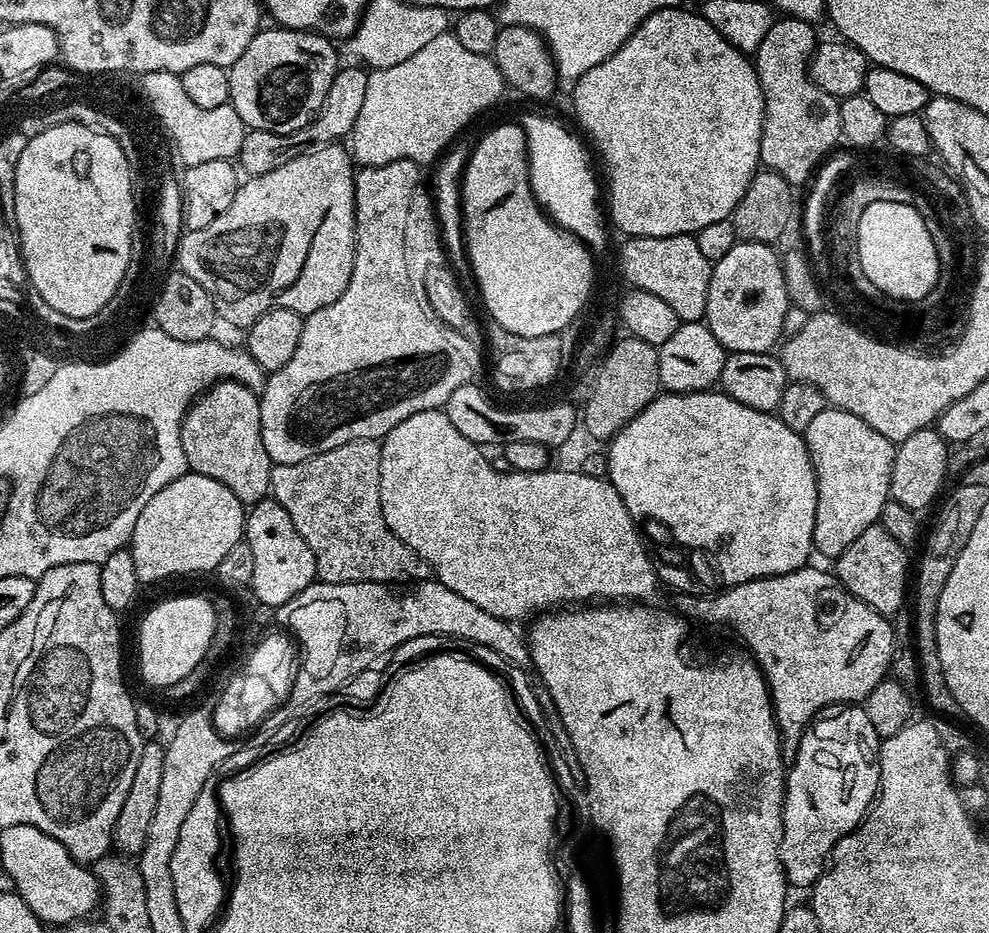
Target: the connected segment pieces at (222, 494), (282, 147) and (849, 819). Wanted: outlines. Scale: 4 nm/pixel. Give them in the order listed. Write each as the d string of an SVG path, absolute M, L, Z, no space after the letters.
M187 471L174 482L167 484L138 514L138 522L132 527L130 551L134 558L134 570L138 570L138 578L142 582L148 580L164 580L167 576L184 576L187 572L211 573L222 562L223 556L236 543L244 539L244 522L246 506L222 482L197 472Z
M341 67L334 82L330 82L330 90L326 90L326 98L322 102L320 113L302 130L293 132L290 136L262 130L245 131L242 138L242 150L238 157L239 171L245 177L270 174L270 170L278 170L278 166L290 162L290 158L300 155L307 149L322 144L335 144L351 137L352 127L354 122L358 122L358 114L362 111L362 102L366 99L368 72L363 67L360 68Z
M860 706L837 707L805 727L784 786L780 861L793 889L811 889L837 842L868 815L880 791L881 739Z

